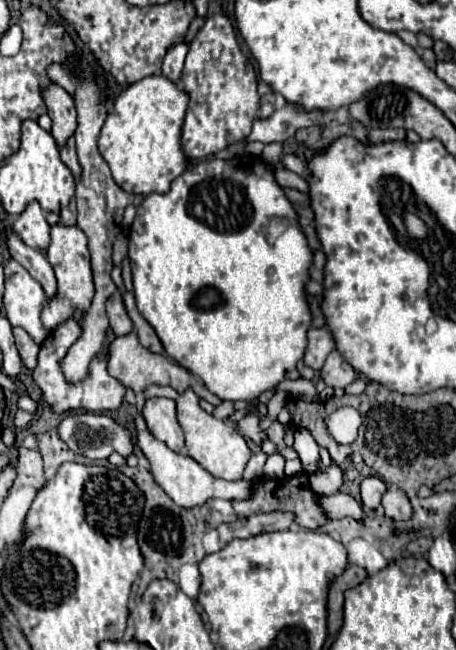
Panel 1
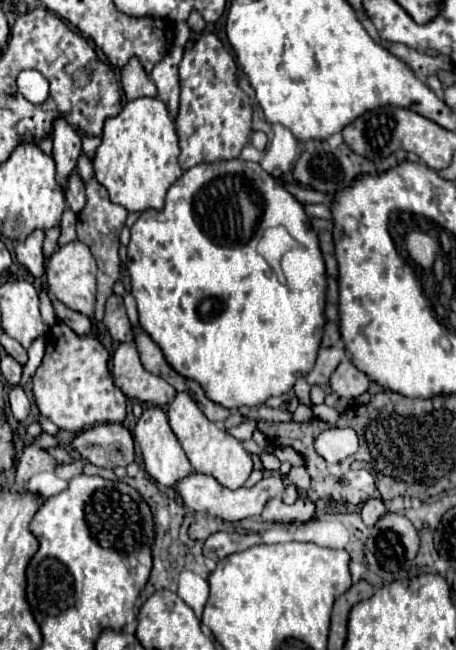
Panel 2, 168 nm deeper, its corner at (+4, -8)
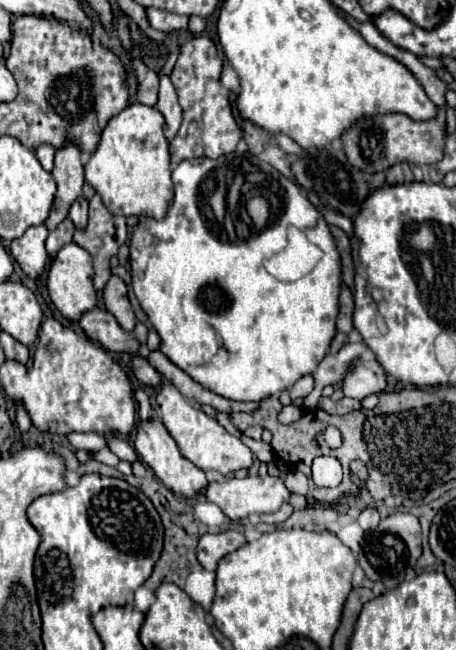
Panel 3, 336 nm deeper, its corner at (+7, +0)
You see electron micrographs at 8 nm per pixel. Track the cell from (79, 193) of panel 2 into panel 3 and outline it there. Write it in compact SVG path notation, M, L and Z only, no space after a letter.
M83 196L71 204L69 218L73 220L75 228L83 228L83 224L87 224L87 200Z

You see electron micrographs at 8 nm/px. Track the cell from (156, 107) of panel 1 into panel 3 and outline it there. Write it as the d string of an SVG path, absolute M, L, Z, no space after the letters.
M135 102L113 116L105 126L97 150L85 164L85 180L101 194L109 212L151 216L157 220L167 214L173 182L169 142L163 134L163 124L163 114L155 106Z

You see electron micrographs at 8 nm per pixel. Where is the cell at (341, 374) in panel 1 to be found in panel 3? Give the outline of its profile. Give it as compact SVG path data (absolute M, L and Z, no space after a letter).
M357 358L351 364L351 372L343 378L343 394L355 400L363 400L369 394L381 394L385 390L385 370L375 360Z

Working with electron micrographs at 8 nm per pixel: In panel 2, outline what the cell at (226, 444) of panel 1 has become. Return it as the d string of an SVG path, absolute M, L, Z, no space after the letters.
M178 392L176 398L168 404L166 414L168 414L170 426L172 426L178 442L180 442L180 446L184 448L184 452L186 452L186 456L188 456L188 460L190 460L190 464L196 472L214 476L220 484L228 486L230 490L236 490L236 488L244 486L244 482L248 480L248 476L252 472L250 454L224 428L220 428L218 424L206 420L206 416L194 404L194 400L190 398L188 392Z

